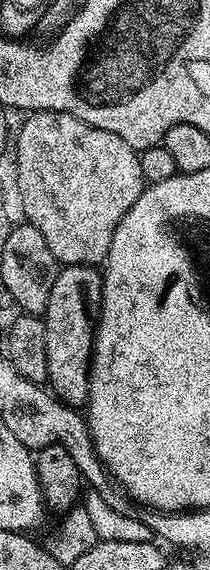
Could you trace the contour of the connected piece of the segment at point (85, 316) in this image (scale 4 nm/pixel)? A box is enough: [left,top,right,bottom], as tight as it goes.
[41,265,103,407]

